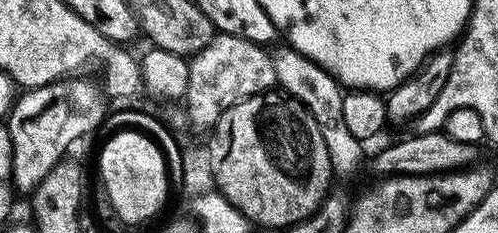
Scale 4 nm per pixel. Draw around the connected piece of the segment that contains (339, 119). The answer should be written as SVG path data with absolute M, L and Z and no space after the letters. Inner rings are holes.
M290 47L273 52L274 68L278 78L277 86L285 94L293 99L299 99L301 103L312 113L316 125L320 125L320 133L324 137L324 145L328 145L328 157L330 166L335 172L342 175L350 175L358 167L358 158L362 155L363 144L352 132L348 130L348 124L344 122L344 105L342 104L343 88L334 76L328 74L320 65L312 60L304 58L299 51Z

